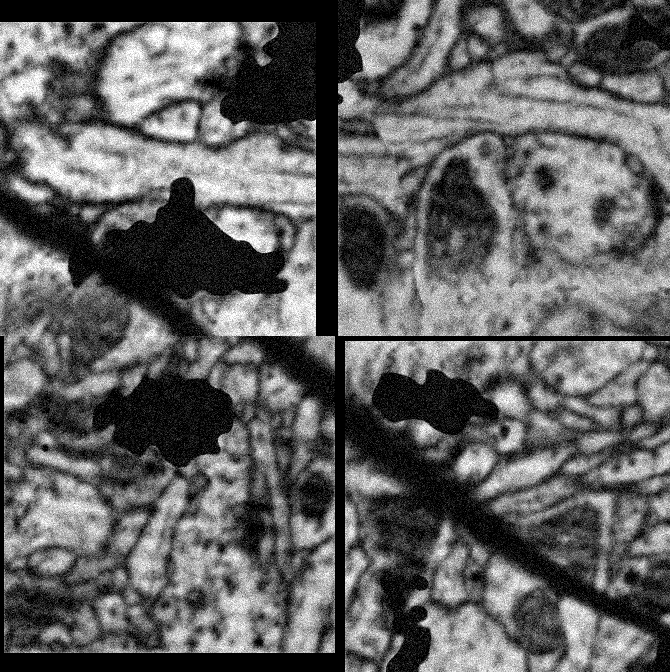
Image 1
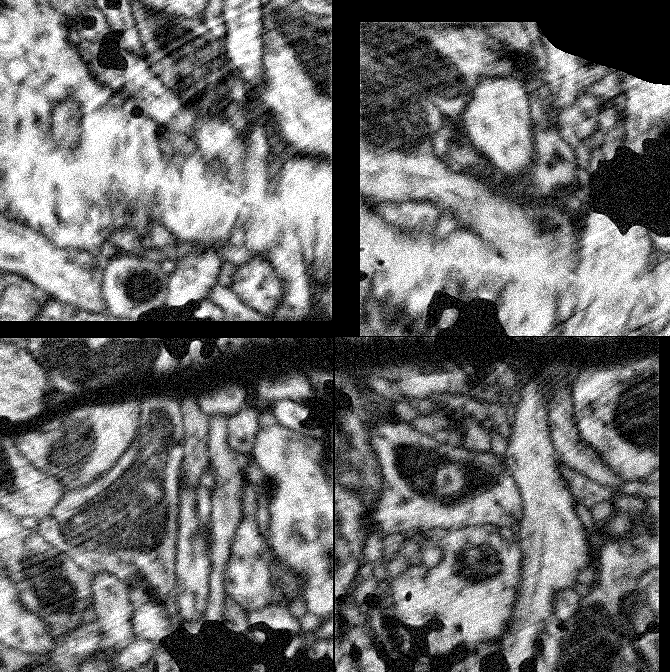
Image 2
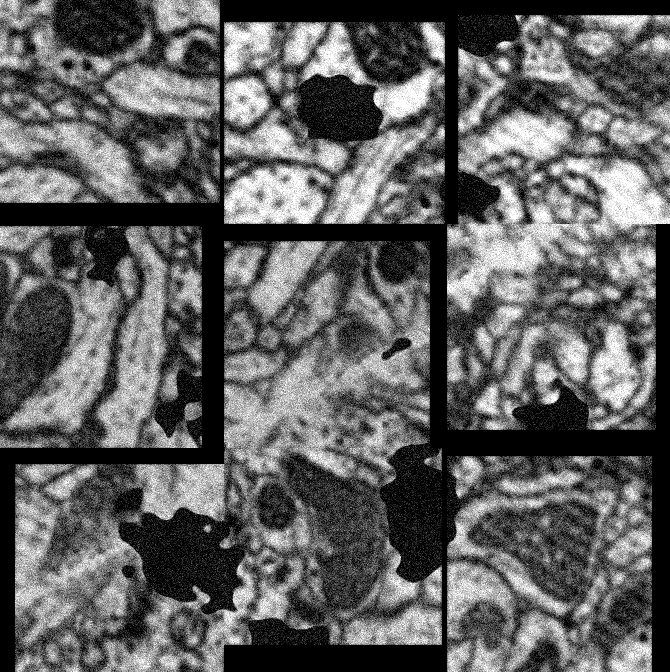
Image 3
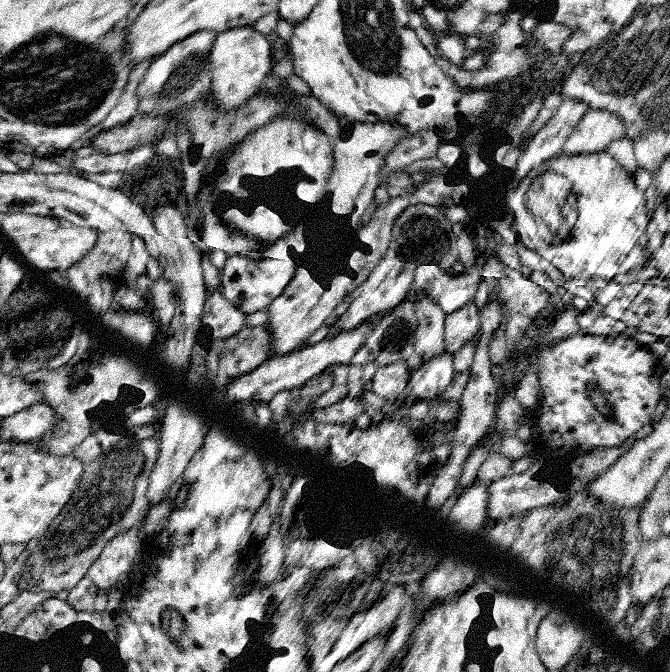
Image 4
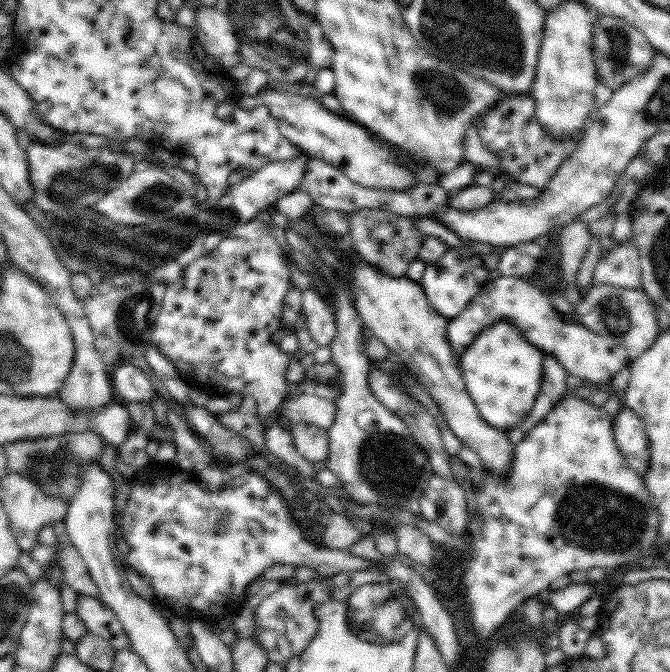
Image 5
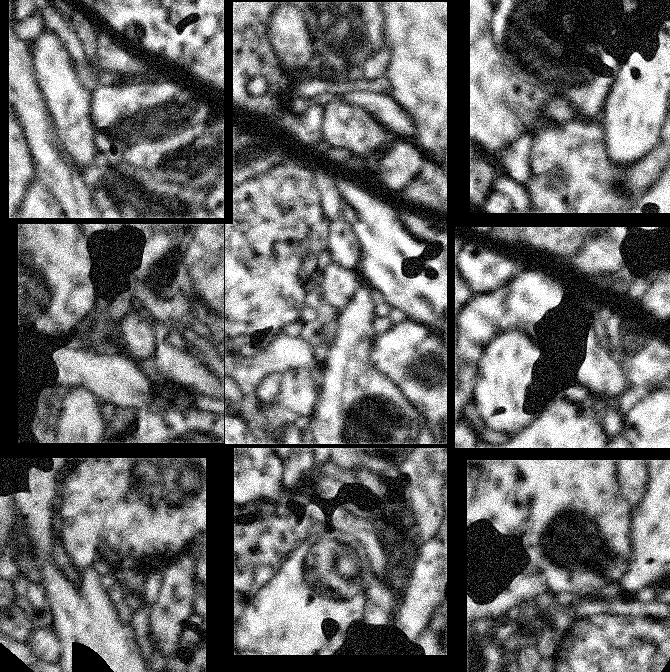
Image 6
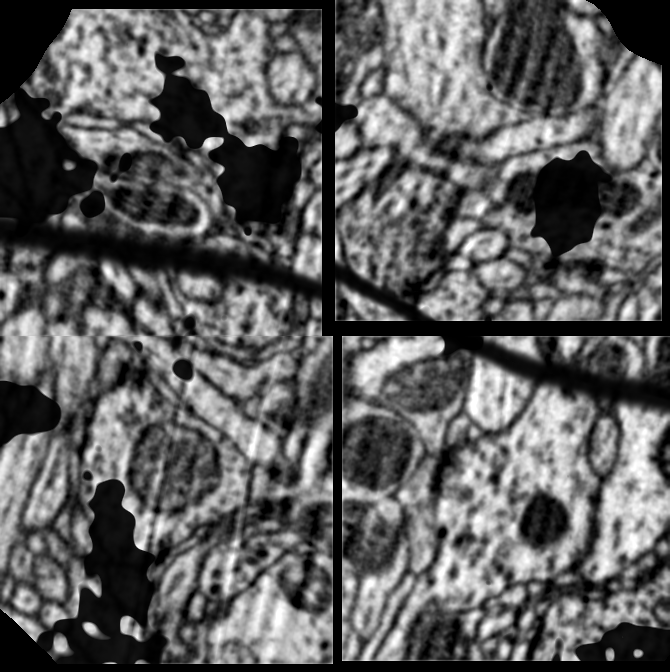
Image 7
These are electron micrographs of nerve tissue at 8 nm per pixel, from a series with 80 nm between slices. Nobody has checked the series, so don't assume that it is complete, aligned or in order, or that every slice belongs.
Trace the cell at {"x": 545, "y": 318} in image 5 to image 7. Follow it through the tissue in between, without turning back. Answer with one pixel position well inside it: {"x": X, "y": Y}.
{"x": 419, "y": 374}

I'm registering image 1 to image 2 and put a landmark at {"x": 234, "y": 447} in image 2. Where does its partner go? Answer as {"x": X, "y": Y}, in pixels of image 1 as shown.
{"x": 520, "y": 446}

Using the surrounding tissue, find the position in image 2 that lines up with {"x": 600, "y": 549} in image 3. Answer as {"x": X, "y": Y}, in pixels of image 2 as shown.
{"x": 112, "y": 557}

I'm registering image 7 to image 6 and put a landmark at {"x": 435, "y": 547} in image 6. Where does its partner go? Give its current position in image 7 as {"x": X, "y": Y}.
{"x": 425, "y": 578}

